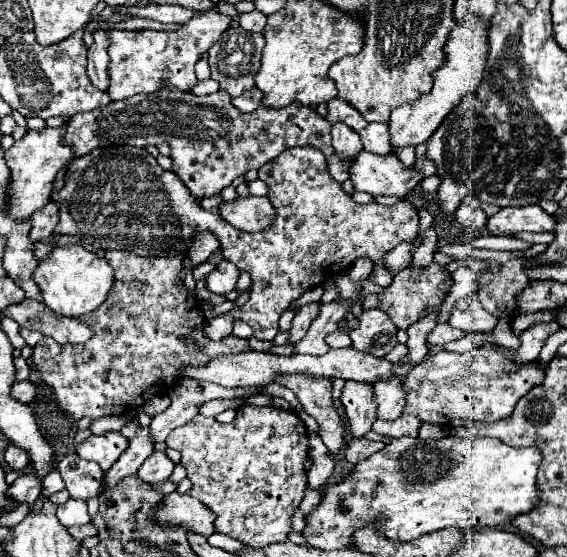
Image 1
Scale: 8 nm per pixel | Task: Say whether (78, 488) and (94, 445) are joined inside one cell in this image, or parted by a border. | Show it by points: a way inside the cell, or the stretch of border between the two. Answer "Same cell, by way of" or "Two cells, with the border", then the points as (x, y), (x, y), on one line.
Two cells, with the border (73, 449), (81, 458), (84, 458), (88, 461), (97, 462), (97, 464), (101, 467), (101, 470), (104, 470), (104, 473)

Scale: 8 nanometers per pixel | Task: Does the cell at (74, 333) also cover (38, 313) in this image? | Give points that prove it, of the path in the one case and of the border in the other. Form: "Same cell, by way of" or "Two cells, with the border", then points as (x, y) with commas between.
Same cell, by way of (71, 328)

